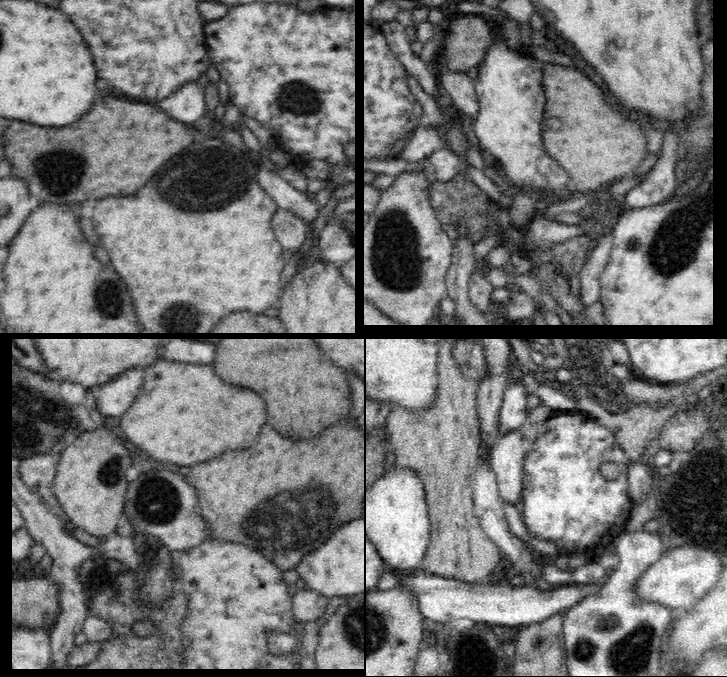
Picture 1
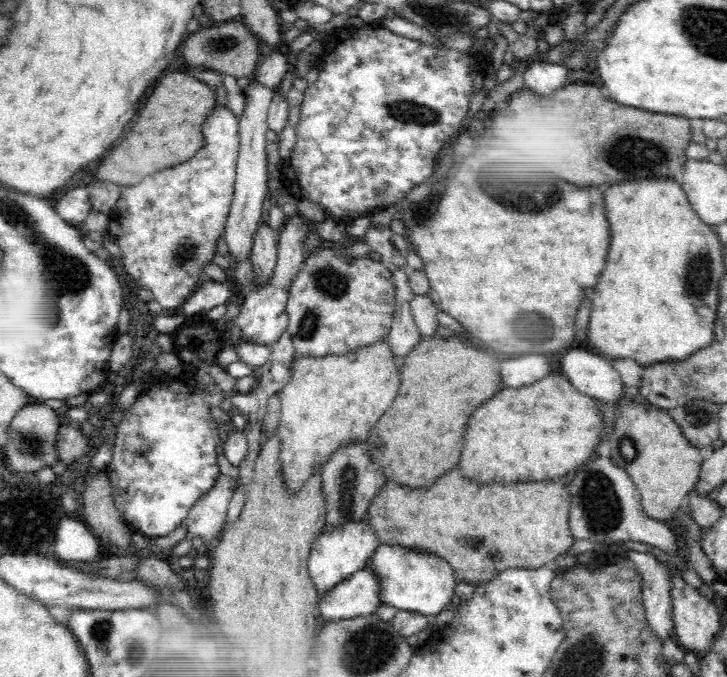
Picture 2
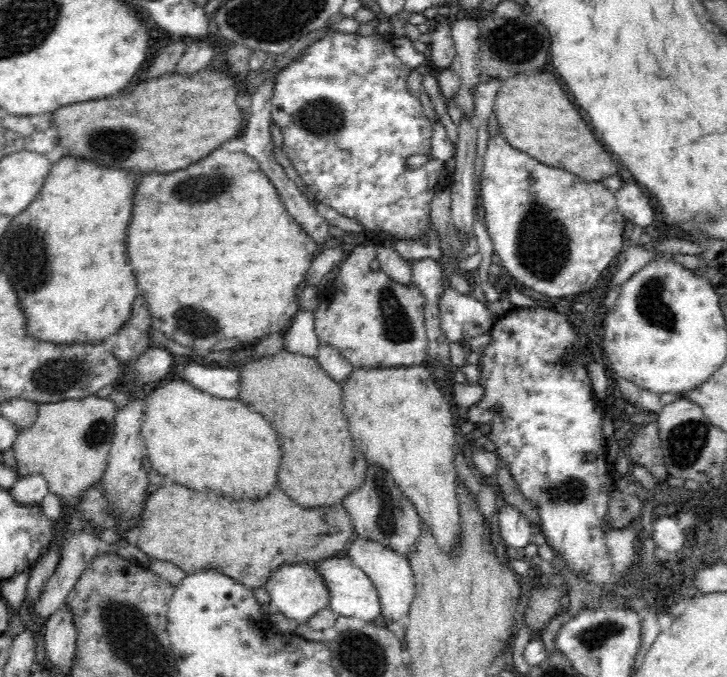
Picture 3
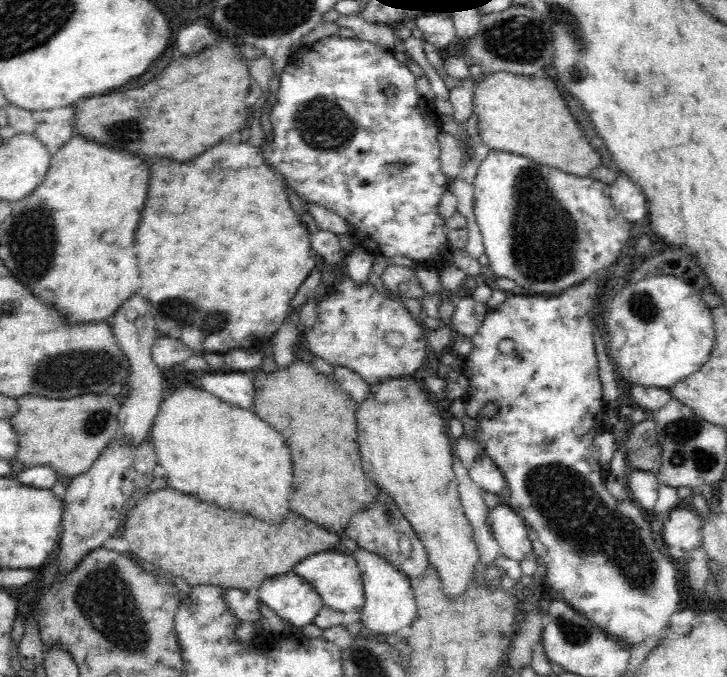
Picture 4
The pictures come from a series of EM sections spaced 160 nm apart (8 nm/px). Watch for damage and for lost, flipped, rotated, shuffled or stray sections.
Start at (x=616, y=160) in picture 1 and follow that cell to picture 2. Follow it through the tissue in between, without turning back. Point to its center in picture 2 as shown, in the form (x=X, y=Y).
(x=170, y=132)

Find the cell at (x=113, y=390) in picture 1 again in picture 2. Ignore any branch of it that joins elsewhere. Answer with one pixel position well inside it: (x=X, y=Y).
(x=590, y=375)

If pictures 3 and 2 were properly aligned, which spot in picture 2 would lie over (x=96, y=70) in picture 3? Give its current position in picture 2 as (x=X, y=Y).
(x=630, y=70)

